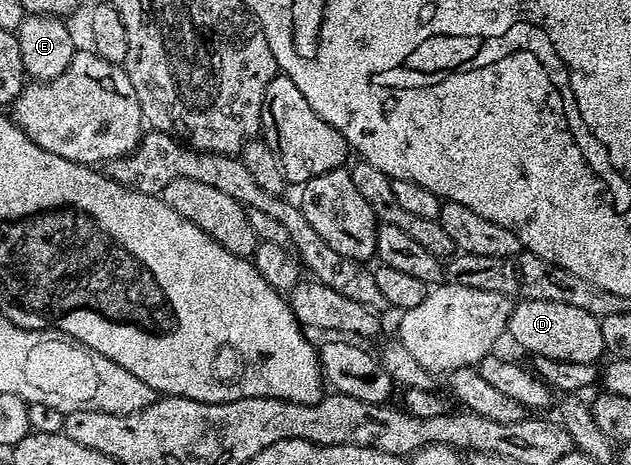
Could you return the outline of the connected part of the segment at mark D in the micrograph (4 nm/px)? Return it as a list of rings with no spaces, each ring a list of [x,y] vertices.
[[[521,300],[513,307],[508,319],[507,335],[520,348],[525,348],[532,356],[545,356],[562,362],[590,362],[596,364],[599,356],[605,355],[602,342],[602,326],[600,319],[594,314],[586,314],[586,310],[578,310],[574,306],[566,306],[566,302],[542,302],[541,300]]]

